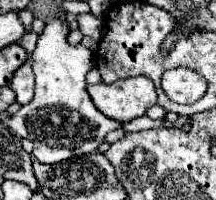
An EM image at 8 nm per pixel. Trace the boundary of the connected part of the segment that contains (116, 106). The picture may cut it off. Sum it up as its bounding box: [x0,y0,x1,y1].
[88,75,156,123]

